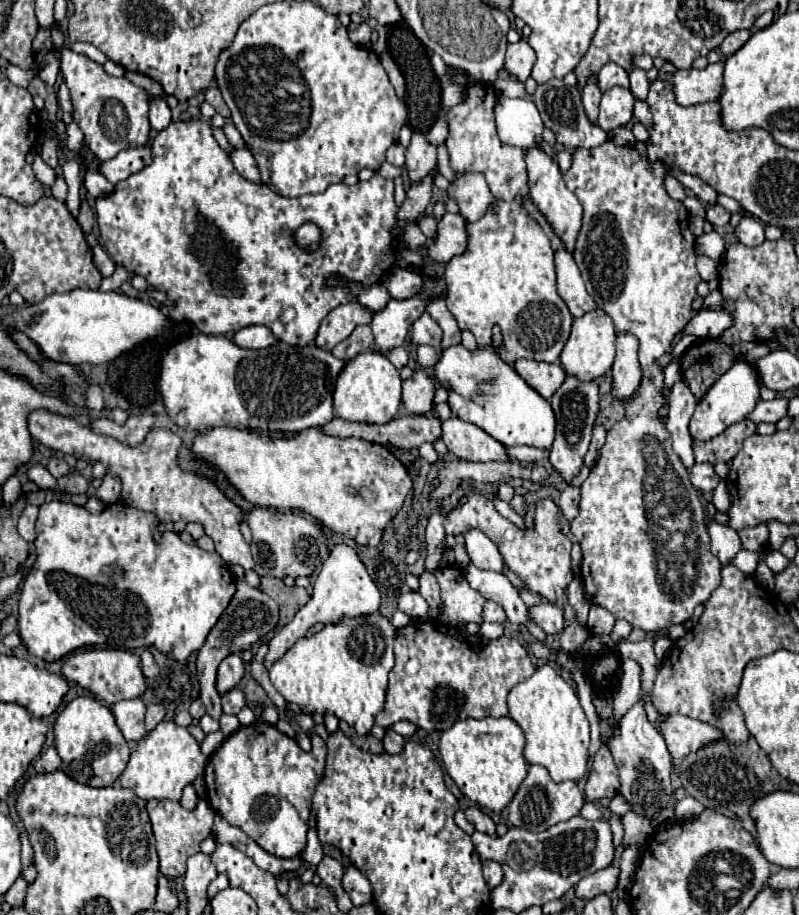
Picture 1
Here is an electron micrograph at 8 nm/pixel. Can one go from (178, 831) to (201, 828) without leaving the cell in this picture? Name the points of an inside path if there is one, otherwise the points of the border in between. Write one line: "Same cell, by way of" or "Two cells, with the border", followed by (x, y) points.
Same cell, by way of (190, 830)

